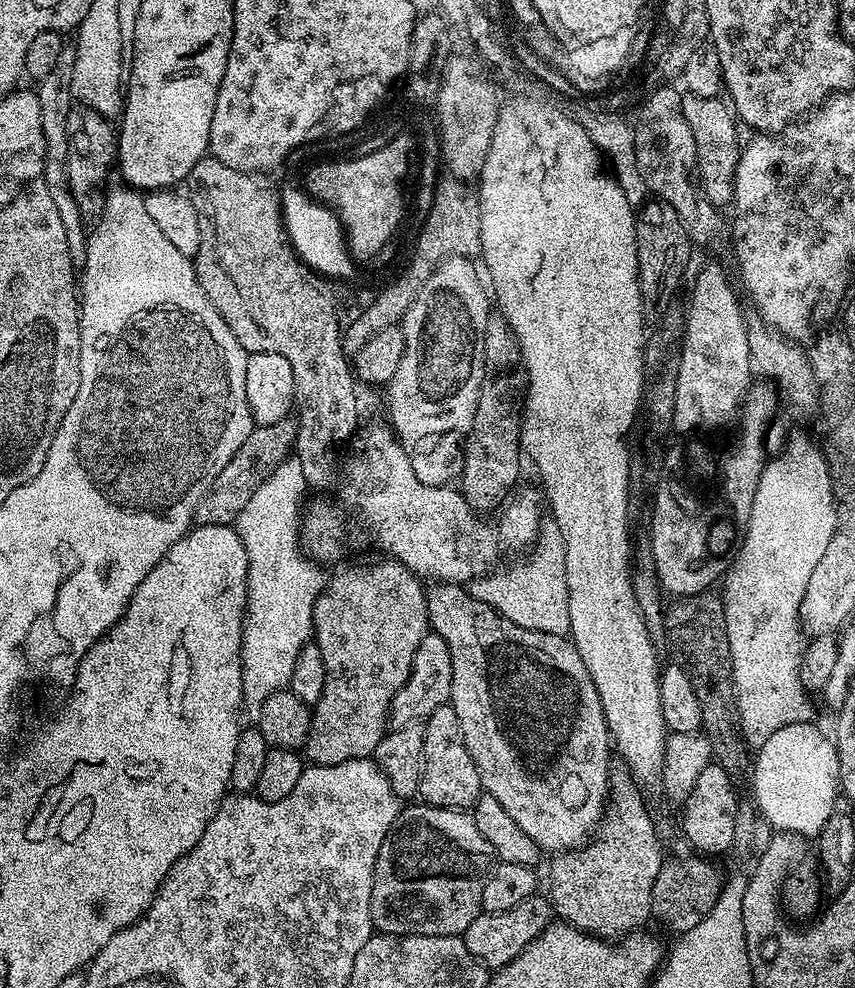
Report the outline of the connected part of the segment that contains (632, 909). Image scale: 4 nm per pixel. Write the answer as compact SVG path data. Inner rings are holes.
M623 774L611 781L610 791L608 793L608 802L604 809L604 817L601 818L599 825L594 835L589 839L588 843L583 848L578 848L570 852L562 852L551 857L552 865L548 868L548 892L550 897L550 903L554 909L555 915L559 917L561 921L570 926L574 926L578 930L588 932L592 936L598 936L601 938L623 938L630 932L643 929L647 920L653 919L652 915L652 903L650 902L650 893L654 890L654 882L658 879L658 870L662 870L666 859L666 853L664 848L660 845L660 836L656 833L656 824L652 821L652 816L648 813L648 804L644 801L644 796L641 789L638 787L635 779L631 775Z

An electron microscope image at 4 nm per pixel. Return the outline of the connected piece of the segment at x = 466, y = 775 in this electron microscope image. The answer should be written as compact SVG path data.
M451 703L434 710L423 721L424 767L420 770L419 799L432 808L459 808L468 810L482 795L478 766L466 750L462 726L458 714L454 714Z

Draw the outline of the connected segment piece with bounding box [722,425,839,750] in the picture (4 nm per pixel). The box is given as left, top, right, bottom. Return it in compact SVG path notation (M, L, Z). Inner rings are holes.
M789 425L787 429L786 440L792 445L765 463L754 492L750 518L744 522L746 534L742 546L734 560L731 559L723 579L725 592L722 592L722 598L739 730L752 750L759 750L774 730L784 725L807 723L812 718L812 708L804 702L806 688L802 683L802 671L806 639L800 610L807 583L836 533L839 512L827 457L817 443L808 443L810 432L807 427ZM806 443L806 451L796 445Z

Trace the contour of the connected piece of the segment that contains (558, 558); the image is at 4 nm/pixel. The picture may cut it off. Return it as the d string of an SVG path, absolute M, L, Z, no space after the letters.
M548 518L539 525L540 545L529 558L528 564L516 564L501 572L489 571L471 581L470 591L478 602L486 602L498 614L510 622L520 624L530 630L538 630L555 636L568 636L570 633L570 606L566 586L566 554L562 534L555 520Z

